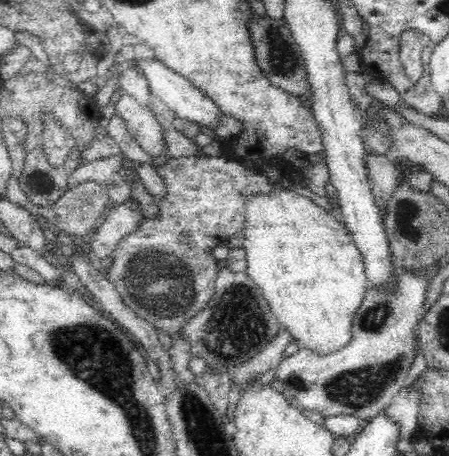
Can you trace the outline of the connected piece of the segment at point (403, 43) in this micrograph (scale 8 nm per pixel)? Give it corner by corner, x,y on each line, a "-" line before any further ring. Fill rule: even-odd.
404,31
401,34
399,59
401,67
411,82
420,82
424,74
423,52
429,44
429,39
418,31

